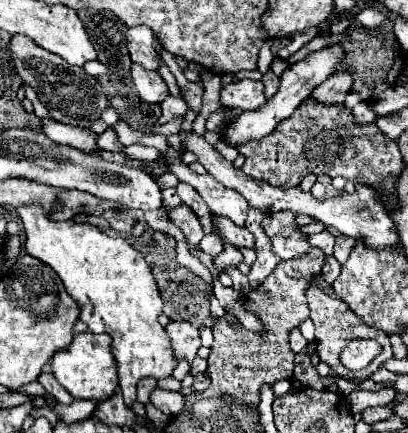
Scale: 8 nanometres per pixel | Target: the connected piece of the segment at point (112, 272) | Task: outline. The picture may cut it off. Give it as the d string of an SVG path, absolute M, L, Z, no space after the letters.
M16 207L18 215L24 223L26 231L26 253L40 259L42 263L50 265L58 277L62 279L66 291L80 307L80 321L88 325L92 333L108 333L112 337L112 353L118 363L118 377L120 377L120 389L124 403L130 407L136 401L136 387L138 381L152 377L156 381L166 379L176 369L176 357L172 351L170 337L166 335L164 327L158 323L158 315L162 313L162 299L156 287L156 281L150 273L150 267L146 265L144 257L126 241L126 239L114 239L104 235L100 229L92 225L78 225L72 221L52 221L48 219L46 211L40 207Z

